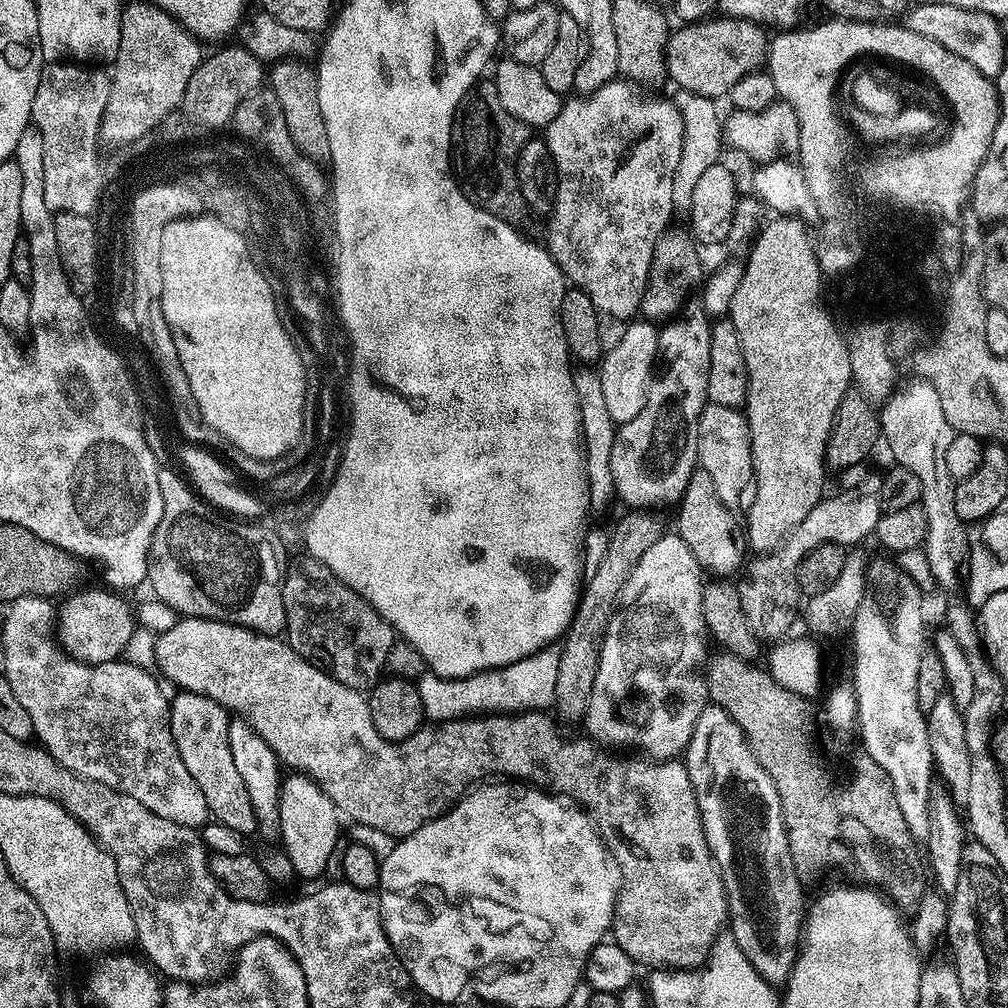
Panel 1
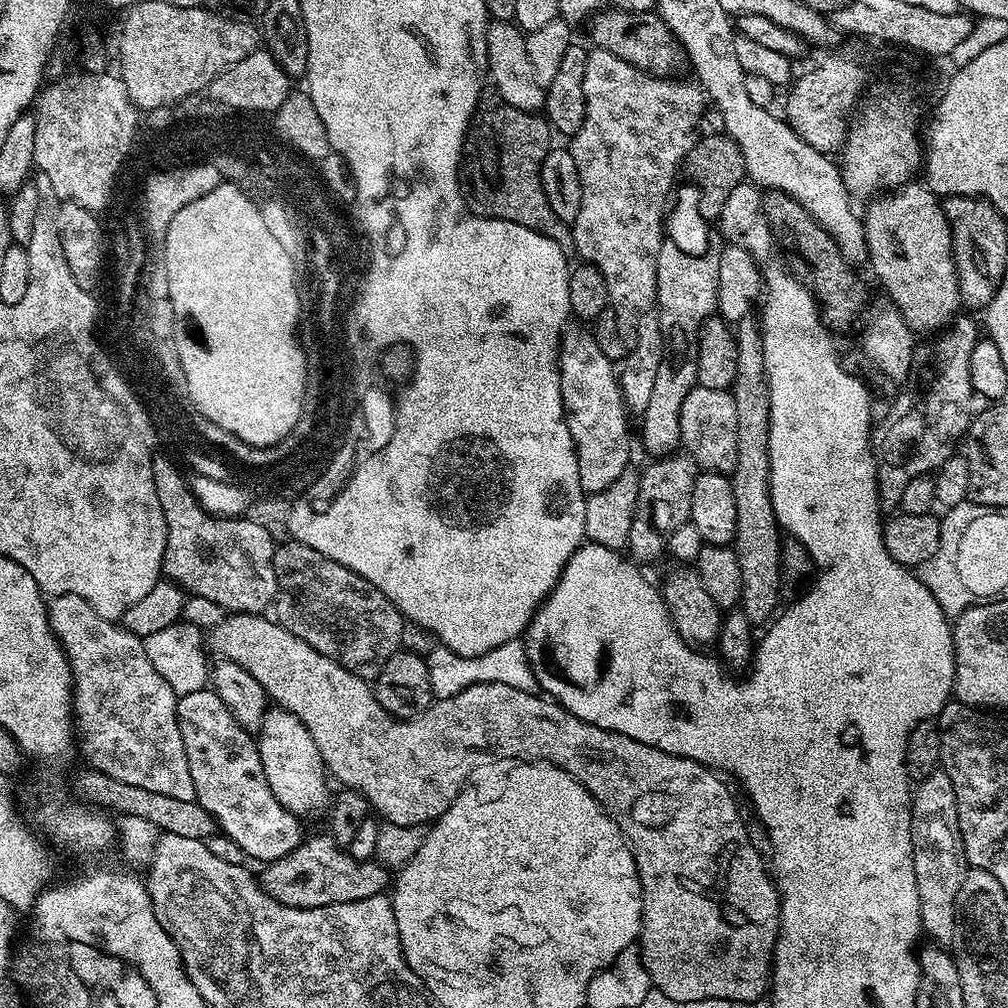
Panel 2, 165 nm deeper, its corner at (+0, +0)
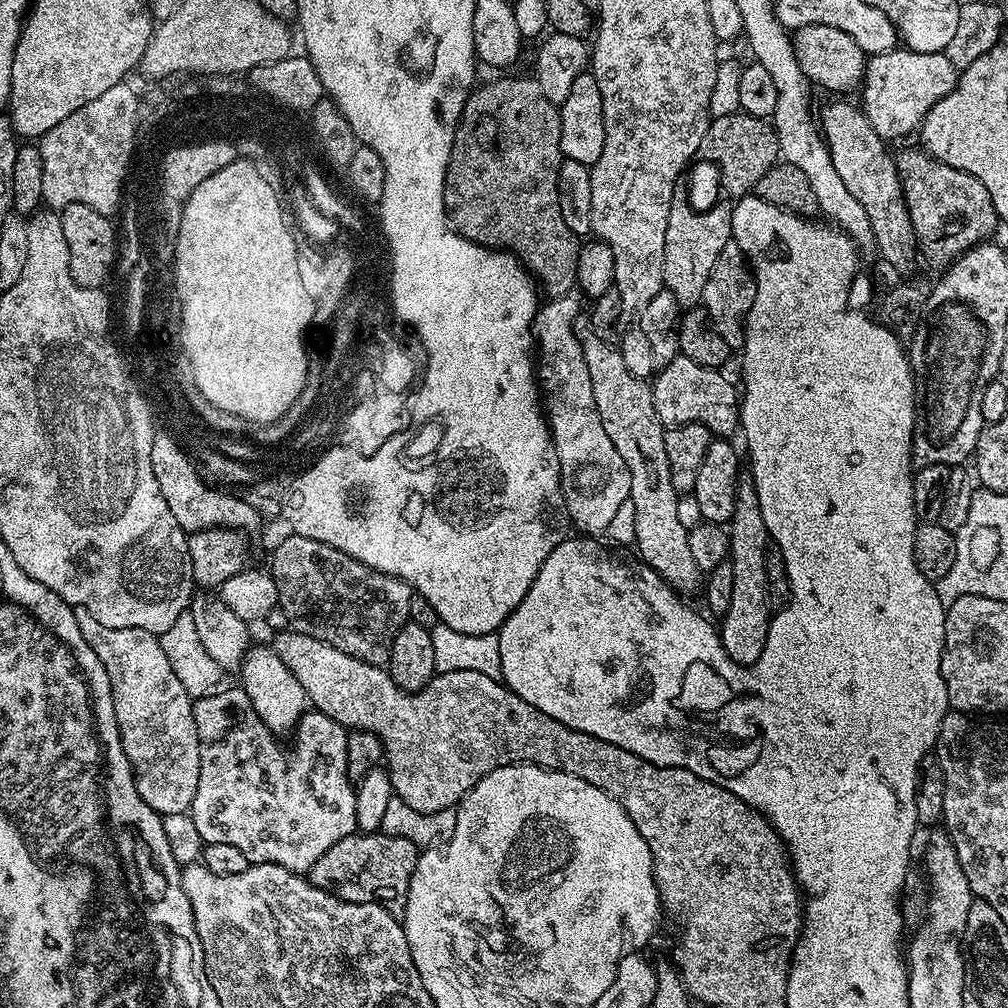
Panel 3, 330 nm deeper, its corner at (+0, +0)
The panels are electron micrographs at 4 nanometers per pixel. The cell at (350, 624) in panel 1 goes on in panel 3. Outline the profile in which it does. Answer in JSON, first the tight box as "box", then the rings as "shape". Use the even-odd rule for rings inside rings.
{"box":[270,534,414,665],"shape":[[[295,534],[288,535],[273,550],[272,568],[270,567],[272,581],[276,583],[276,602],[279,611],[284,611],[284,616],[288,619],[287,627],[294,632],[310,634],[310,638],[318,638],[318,642],[326,642],[334,646],[334,650],[342,650],[342,654],[350,654],[367,664],[387,665],[390,646],[398,630],[409,623],[408,607],[414,594],[410,585],[396,576],[358,562],[358,558],[350,558],[350,554],[334,546],[326,546],[326,542],[314,542],[314,538],[302,538]]]}

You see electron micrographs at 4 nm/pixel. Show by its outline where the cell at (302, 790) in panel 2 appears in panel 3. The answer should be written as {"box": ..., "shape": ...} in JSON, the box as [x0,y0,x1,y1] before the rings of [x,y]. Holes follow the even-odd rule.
{"box":[238,644,309,734],"shape":[[[264,644],[249,647],[244,656],[244,661],[240,663],[238,675],[241,676],[242,687],[246,698],[250,698],[250,706],[254,706],[254,714],[262,718],[262,722],[274,734],[288,732],[293,727],[299,725],[301,716],[309,707],[306,690],[302,690],[302,682],[294,678],[294,674],[289,670],[282,658],[278,658],[275,647]]]}

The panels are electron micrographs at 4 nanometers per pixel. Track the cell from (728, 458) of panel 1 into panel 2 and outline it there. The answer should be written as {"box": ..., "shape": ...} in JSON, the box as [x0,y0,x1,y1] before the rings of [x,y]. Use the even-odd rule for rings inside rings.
{"box":[679,385,738,474],"shape":[[[696,385],[682,402],[679,415],[681,443],[703,471],[730,474],[736,468],[738,413],[734,410],[731,391],[713,390]]]}

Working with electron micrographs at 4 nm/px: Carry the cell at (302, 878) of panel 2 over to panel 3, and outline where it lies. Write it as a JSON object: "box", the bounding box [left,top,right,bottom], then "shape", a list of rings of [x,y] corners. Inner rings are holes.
{"box":[306,832,418,918],"shape":[[[360,832],[342,838],[314,862],[314,866],[306,873],[306,879],[318,890],[326,890],[332,896],[355,904],[380,904],[389,914],[397,918],[403,917],[406,902],[410,894],[410,878],[414,874],[414,866],[418,855],[418,846],[406,838],[385,836],[380,832]]]}

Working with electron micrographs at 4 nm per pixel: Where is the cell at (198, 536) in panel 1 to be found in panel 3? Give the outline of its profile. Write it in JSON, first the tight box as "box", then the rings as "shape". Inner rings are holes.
{"box":[150,438,262,534],"shape":[[[161,438],[150,446],[150,466],[154,466],[154,478],[158,478],[158,486],[162,490],[162,498],[166,498],[166,506],[170,506],[170,514],[174,514],[174,519],[184,532],[191,534],[207,528],[249,530],[262,523],[260,513],[250,506],[243,495],[235,496],[235,491],[209,484],[200,475],[193,457],[188,457],[183,450],[181,443]]]}

